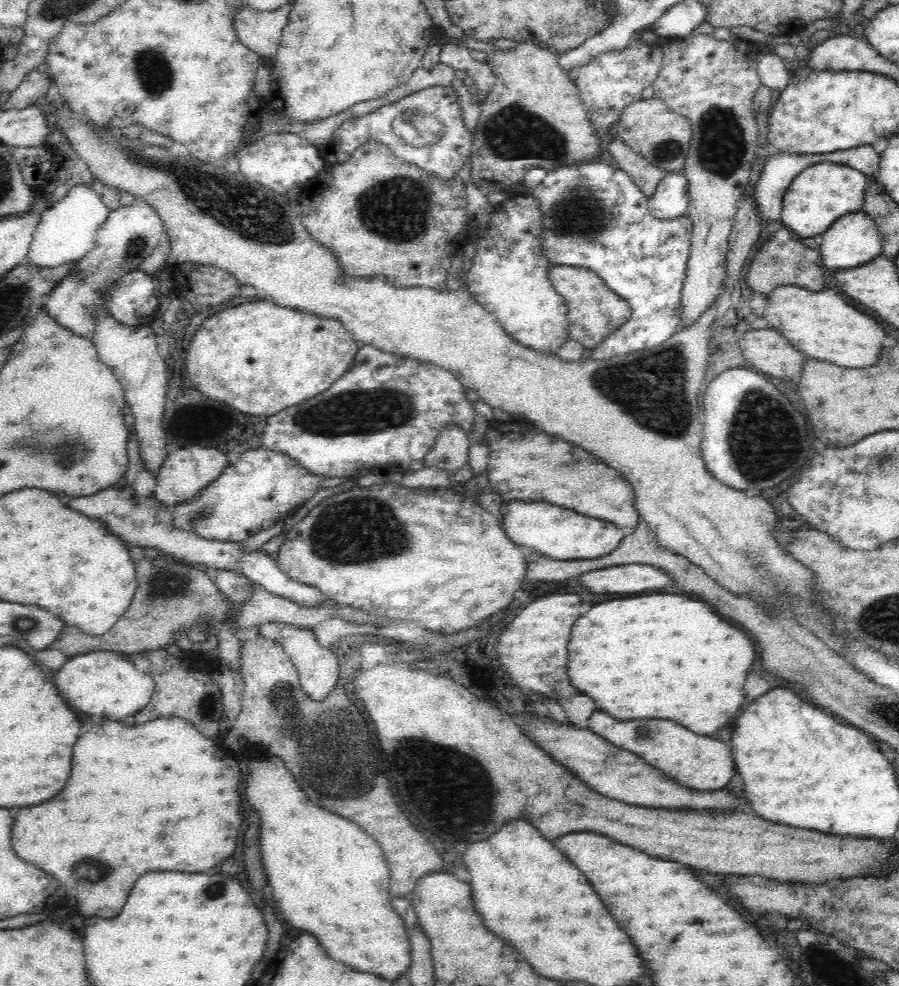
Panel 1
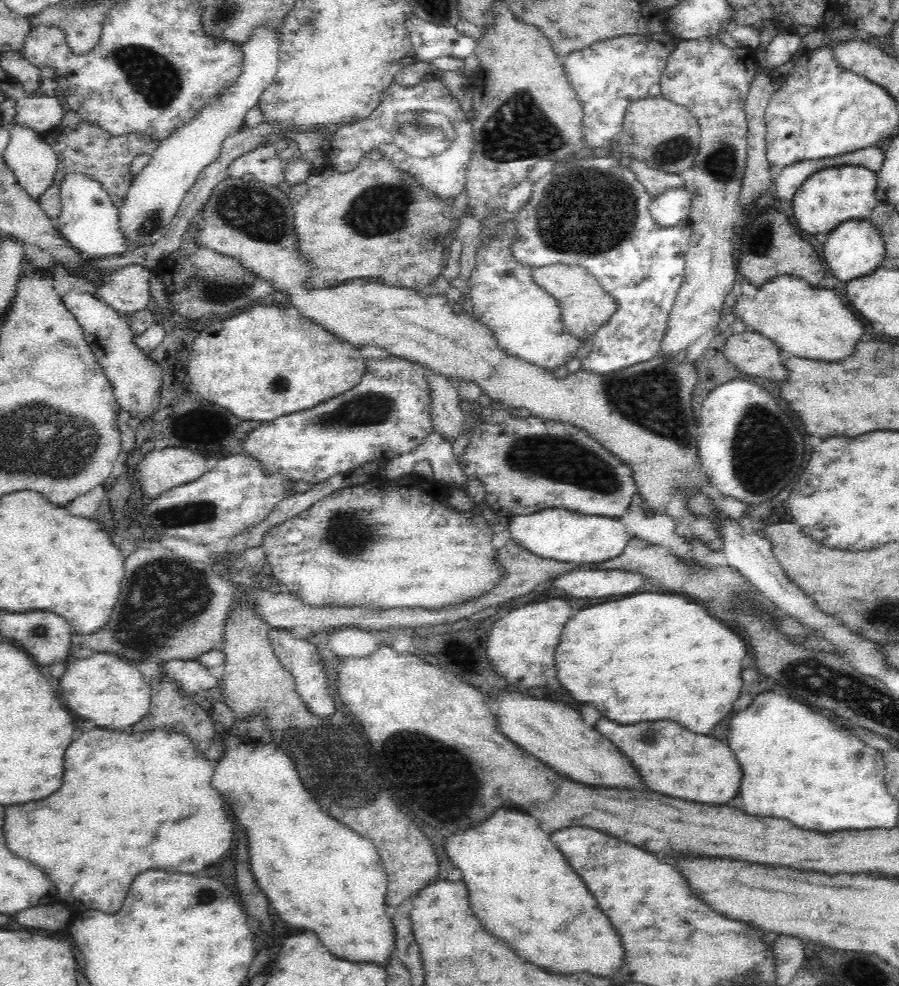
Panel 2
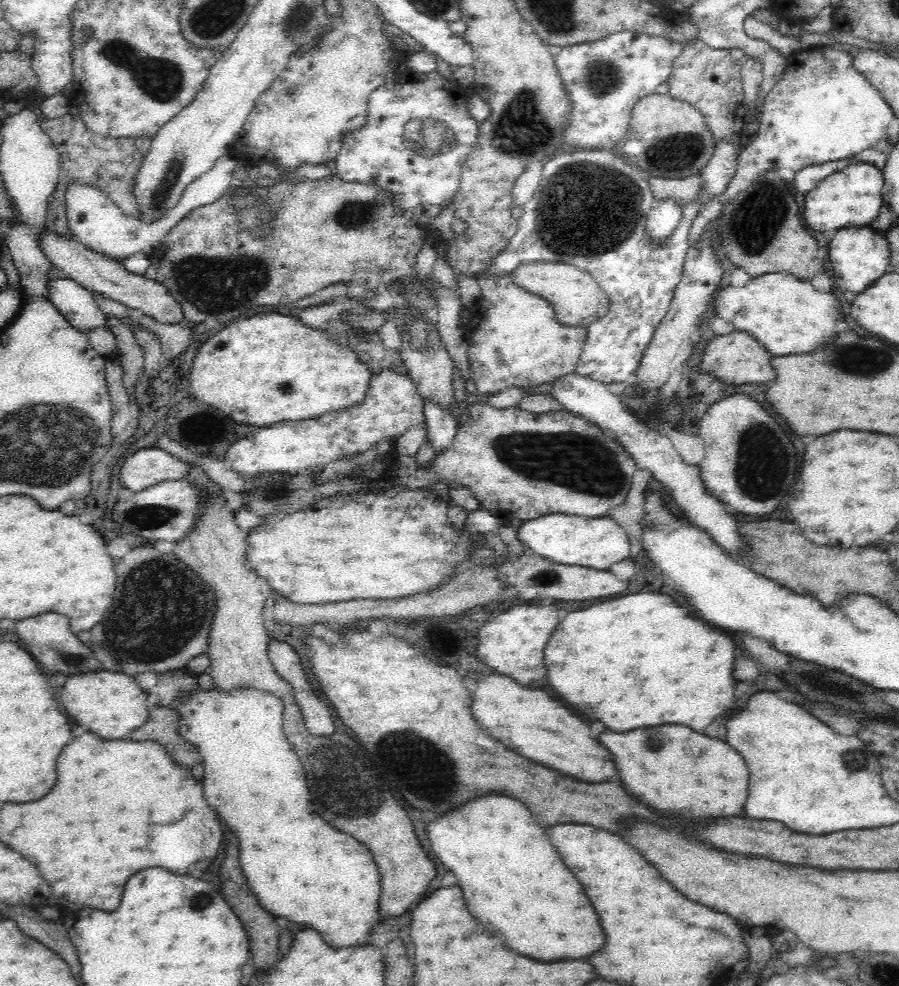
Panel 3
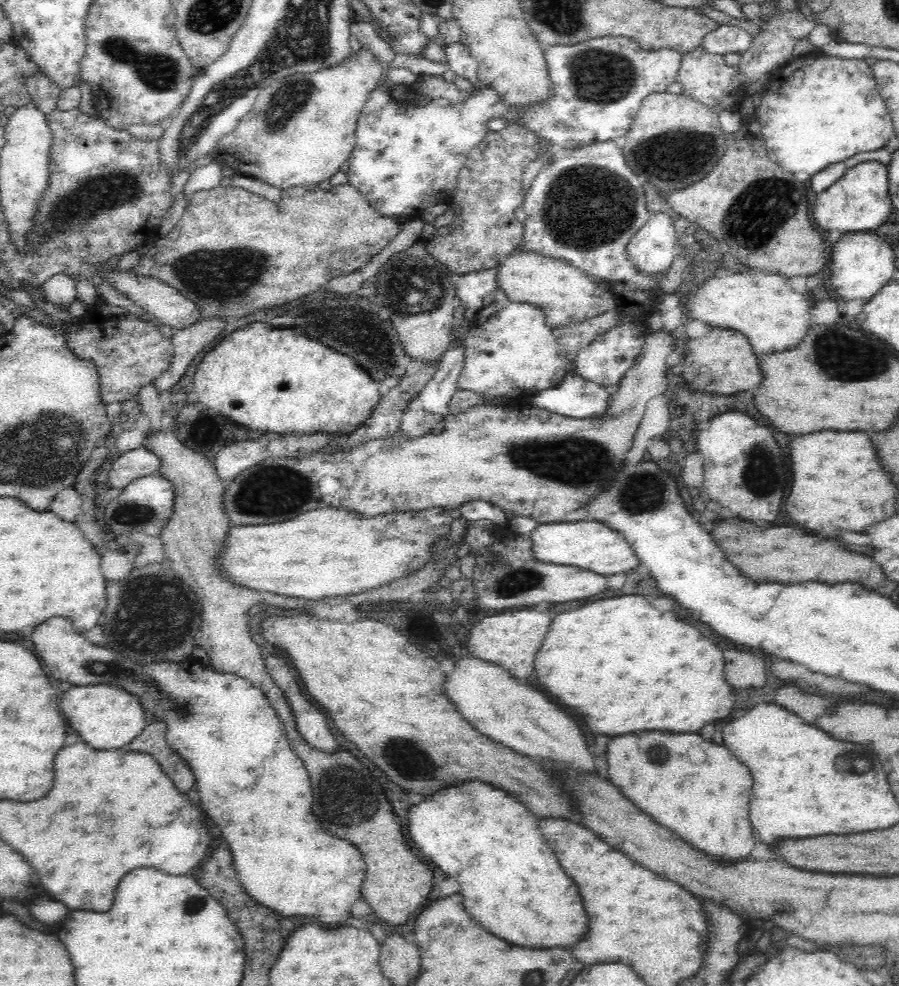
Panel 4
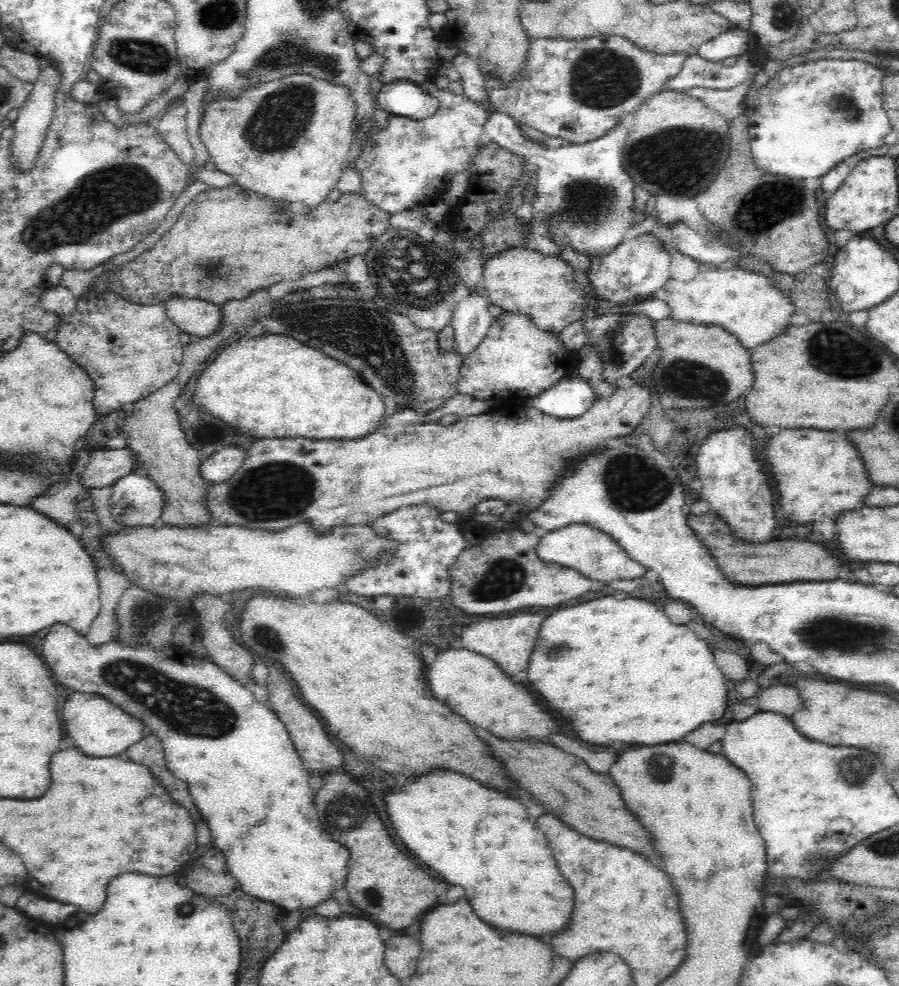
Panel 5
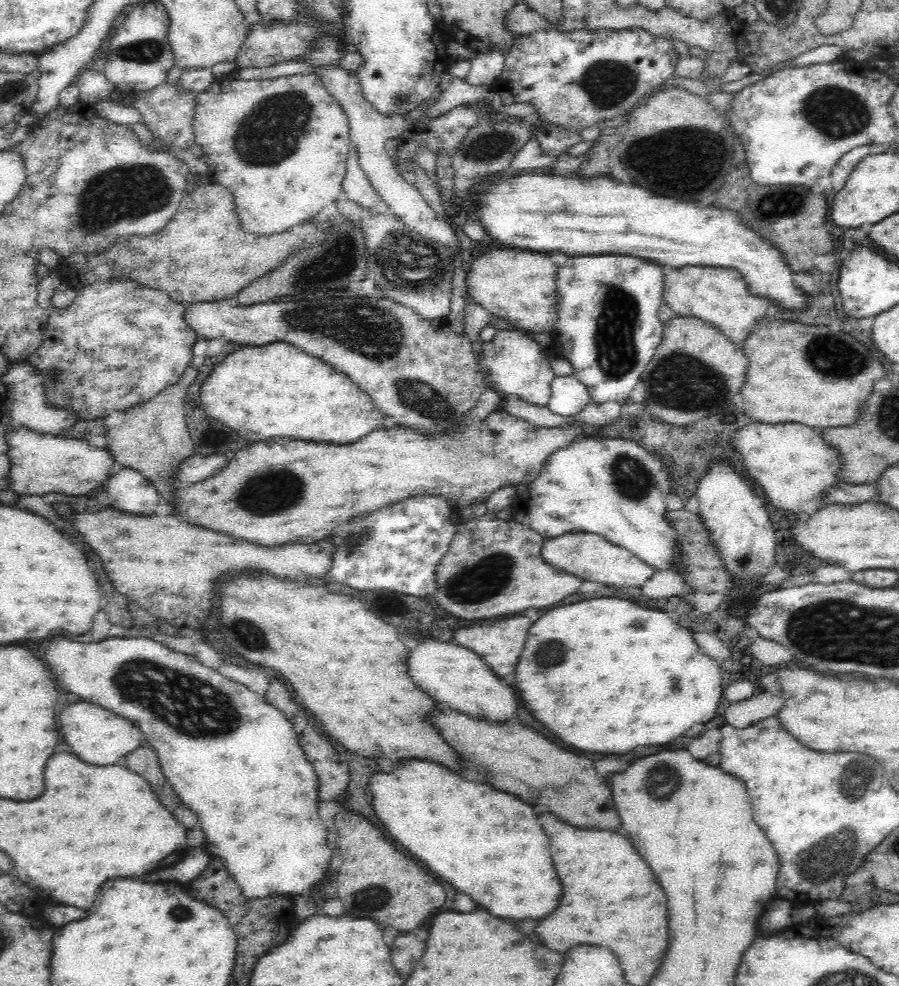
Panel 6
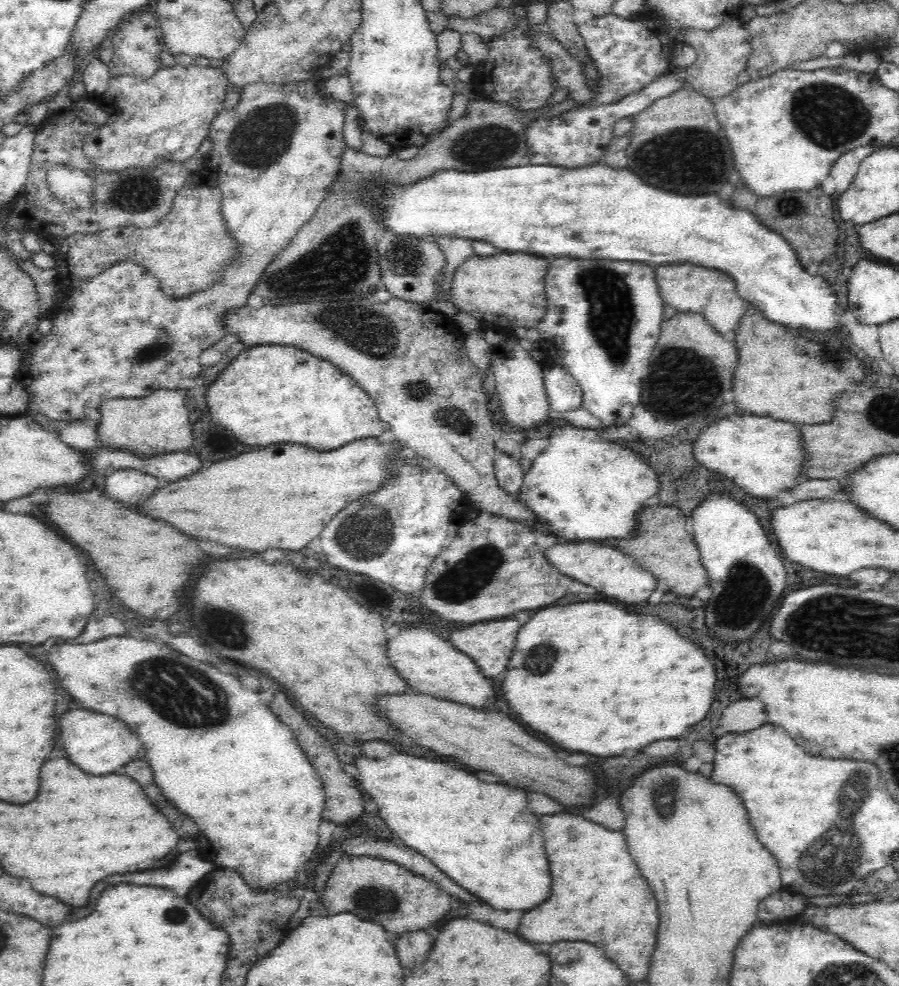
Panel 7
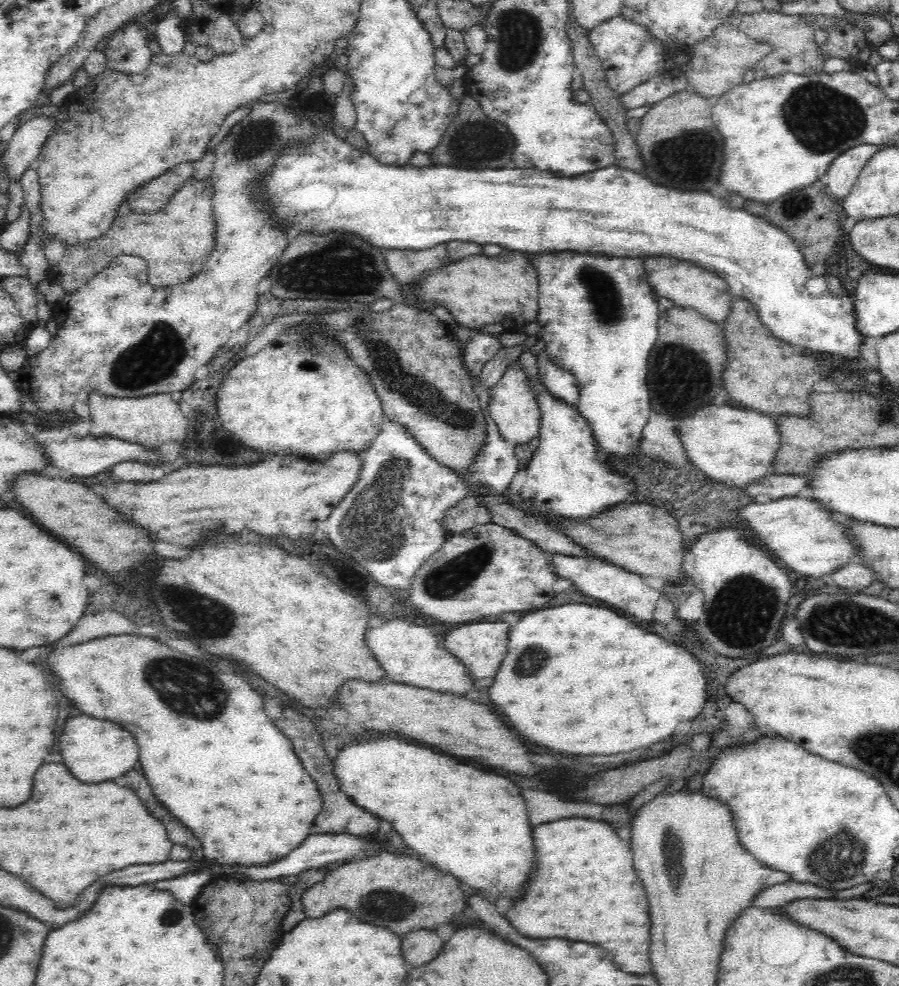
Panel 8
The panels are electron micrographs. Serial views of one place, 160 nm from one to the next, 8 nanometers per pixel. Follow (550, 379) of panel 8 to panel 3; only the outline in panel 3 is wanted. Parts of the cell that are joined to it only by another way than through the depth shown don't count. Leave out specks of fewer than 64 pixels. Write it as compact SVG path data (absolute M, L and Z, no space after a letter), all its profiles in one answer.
M573 373L556 379L549 394L567 412L576 417L582 416L603 430L608 430L607 433L617 438L626 451L634 457L638 470L650 471L656 480L664 484L687 520L708 531L714 541L726 549L729 556L736 556L741 547L737 536L738 521L724 509L720 501L705 491L699 468L686 466L682 462L668 433L657 432L654 428L644 425L644 421L640 421L624 408L623 399L608 391L606 385L600 381Z

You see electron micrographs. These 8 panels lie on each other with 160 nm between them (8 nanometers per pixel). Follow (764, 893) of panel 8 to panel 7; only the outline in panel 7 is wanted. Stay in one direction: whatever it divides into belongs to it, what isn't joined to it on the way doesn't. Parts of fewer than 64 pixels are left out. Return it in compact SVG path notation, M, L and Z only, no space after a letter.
M781 889L764 897L758 905L758 919L764 922L782 922L800 914L808 904L808 896Z

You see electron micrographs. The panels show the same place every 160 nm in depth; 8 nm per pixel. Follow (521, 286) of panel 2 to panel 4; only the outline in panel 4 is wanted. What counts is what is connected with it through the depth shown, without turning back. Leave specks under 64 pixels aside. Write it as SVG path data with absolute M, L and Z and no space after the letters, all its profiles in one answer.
M500 289L491 292L494 296L494 304L487 308L485 318L477 321L474 328L470 328L466 336L465 364L460 379L457 382L459 390L470 390L484 395L487 399L506 397L508 392L518 390L521 394L535 392L556 386L569 373L575 371L575 361L579 352L588 348L596 336L606 334L612 328L622 326L628 322L622 309L617 307L585 320L578 324L570 324L564 327L548 328L545 325L544 313L531 304L514 304L508 302Z

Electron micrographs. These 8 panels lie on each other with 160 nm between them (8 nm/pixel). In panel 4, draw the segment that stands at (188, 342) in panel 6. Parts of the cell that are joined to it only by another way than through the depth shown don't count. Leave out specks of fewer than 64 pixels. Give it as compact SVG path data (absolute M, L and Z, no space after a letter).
M102 299L86 306L84 316L79 317L80 328L76 328L74 332L68 330L62 332L65 338L66 347L70 353L78 360L92 363L96 367L99 375L99 397L105 406L110 406L114 402L124 402L135 398L140 390L148 384L154 384L160 379L172 365L172 358L175 356L175 349L170 338L164 336L160 332L161 322L150 316L150 320L128 312L126 307L120 305L109 305Z

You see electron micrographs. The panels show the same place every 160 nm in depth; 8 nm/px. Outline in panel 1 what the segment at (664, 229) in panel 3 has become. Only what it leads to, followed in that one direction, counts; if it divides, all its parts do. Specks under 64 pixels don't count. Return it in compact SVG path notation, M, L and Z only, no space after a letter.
M684 173L668 174L657 184L647 207L658 220L674 220L687 214L689 182Z

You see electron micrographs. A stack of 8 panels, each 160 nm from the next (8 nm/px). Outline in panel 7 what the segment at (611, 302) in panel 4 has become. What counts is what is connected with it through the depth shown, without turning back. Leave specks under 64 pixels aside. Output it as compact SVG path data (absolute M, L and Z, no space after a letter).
M497 251L494 256L489 255L488 258L482 258L481 255L470 256L460 268L456 268L447 299L454 304L456 312L467 314L478 320L488 320L490 316L490 324L485 324L485 326L506 333L516 326L527 329L537 328L538 322L544 316L544 272L546 272L546 262L537 255Z

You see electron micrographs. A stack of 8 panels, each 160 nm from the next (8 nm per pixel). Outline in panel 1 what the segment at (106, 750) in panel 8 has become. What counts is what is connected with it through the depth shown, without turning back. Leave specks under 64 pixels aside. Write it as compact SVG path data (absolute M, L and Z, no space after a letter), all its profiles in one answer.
M90 652L90 654L78 655L70 662L66 662L60 672L56 672L54 680L56 680L60 696L66 700L66 704L70 708L80 710L80 712L90 714L90 716L104 714L106 718L110 718L114 722L126 722L130 716L140 712L150 702L155 689L155 683L147 672L139 671L134 663L128 661L125 656L116 654L116 652Z

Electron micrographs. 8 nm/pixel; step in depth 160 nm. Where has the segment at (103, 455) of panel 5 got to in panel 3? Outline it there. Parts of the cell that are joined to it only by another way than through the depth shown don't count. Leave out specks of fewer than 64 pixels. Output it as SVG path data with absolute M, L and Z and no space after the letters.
M158 446L146 447L126 456L124 464L120 468L118 480L124 489L128 488L128 490L138 492L152 484L158 484L158 481L180 480L184 478L186 471L186 462L180 462L178 458Z

